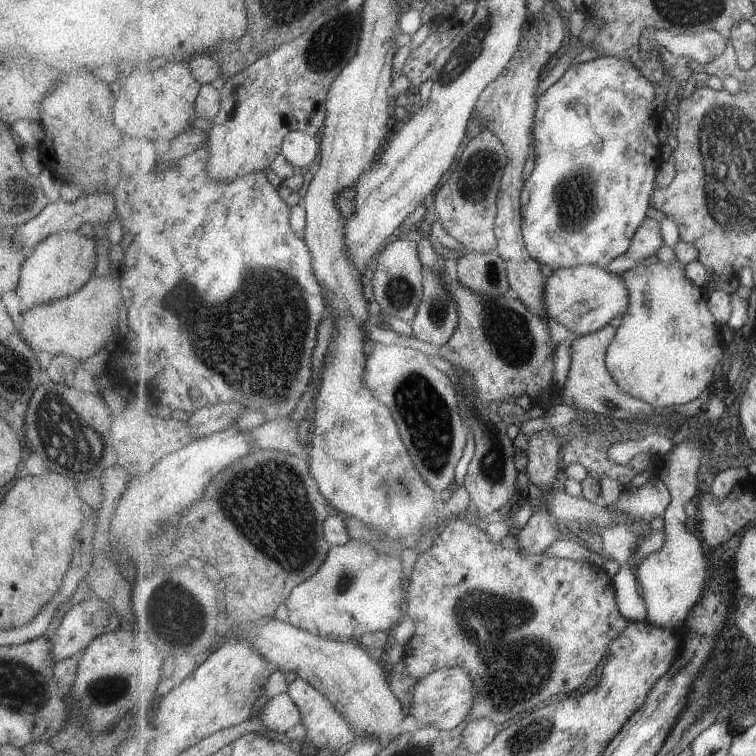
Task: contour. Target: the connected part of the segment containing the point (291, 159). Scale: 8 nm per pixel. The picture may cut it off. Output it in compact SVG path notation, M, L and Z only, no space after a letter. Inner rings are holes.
M293 131L285 138L282 154L291 166L310 166L321 151L321 137L302 131Z

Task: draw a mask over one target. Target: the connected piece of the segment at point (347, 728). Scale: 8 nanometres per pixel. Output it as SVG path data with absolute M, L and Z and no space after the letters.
M298 677L288 686L288 692L291 699L297 704L301 716L303 716L303 726L305 726L304 742L308 746L315 746L317 750L335 750L340 752L348 748L356 738L353 726L345 720L345 716L333 706L333 704L324 696L313 684L309 684L303 678Z

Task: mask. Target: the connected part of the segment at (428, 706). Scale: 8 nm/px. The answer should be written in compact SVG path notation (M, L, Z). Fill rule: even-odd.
M454 667L437 670L433 674L421 679L413 688L413 712L411 715L423 727L437 726L440 730L455 729L465 722L473 704L475 704L475 682L465 668Z

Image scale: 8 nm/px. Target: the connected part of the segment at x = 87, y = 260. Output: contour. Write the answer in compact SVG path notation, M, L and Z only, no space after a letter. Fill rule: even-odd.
M68 231L59 232L47 236L42 242L39 242L31 256L25 258L20 267L20 274L17 280L17 286L15 292L19 297L19 313L33 308L35 304L45 304L49 300L57 300L77 292L87 280L90 280L93 276L95 264L96 264L95 242L93 238L87 238L80 234L80 231Z

